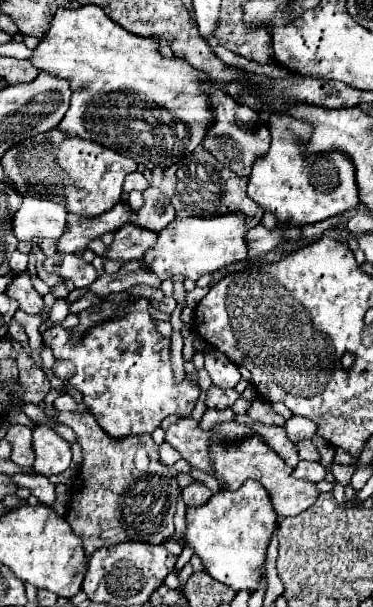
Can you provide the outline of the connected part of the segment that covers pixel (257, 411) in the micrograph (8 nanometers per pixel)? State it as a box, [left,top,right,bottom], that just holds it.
[248,398,284,426]

